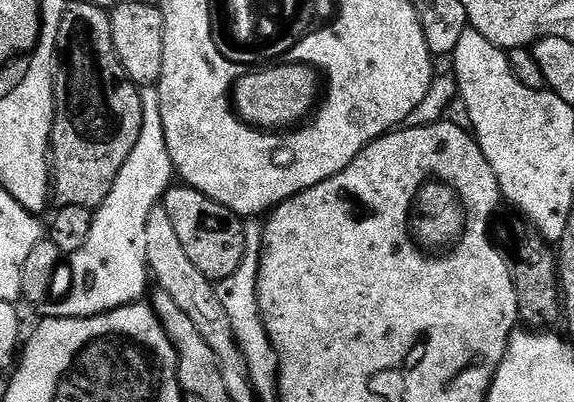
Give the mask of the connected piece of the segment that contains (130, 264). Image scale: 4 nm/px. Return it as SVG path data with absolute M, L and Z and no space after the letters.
M156 85L141 90L143 124L139 128L139 140L127 156L127 164L119 168L115 184L103 204L96 207L87 244L71 255L73 262L73 287L59 310L62 318L90 318L111 312L115 308L129 306L138 301L137 266L148 267L147 216L162 201L174 185L173 161L167 152L167 140L163 136L163 116L159 108L159 92Z

